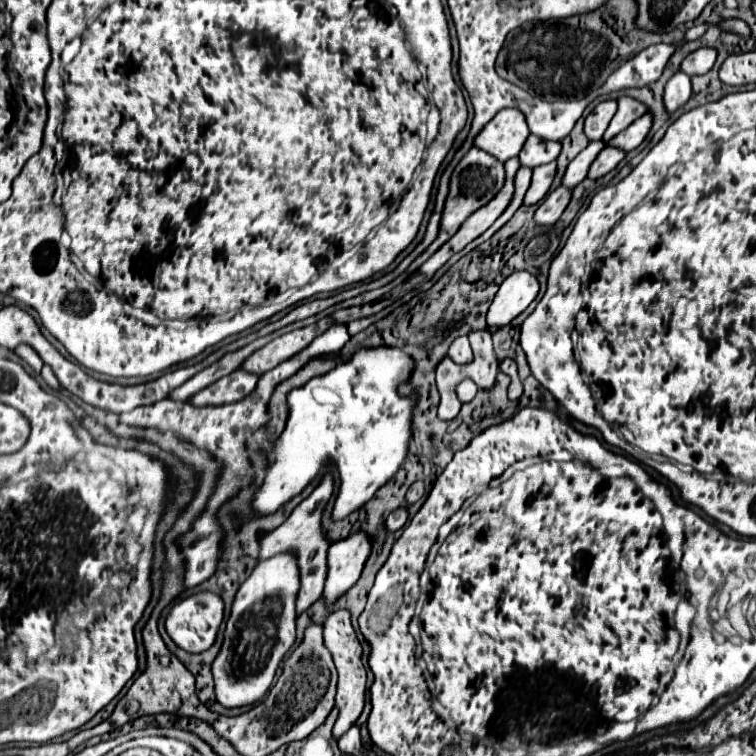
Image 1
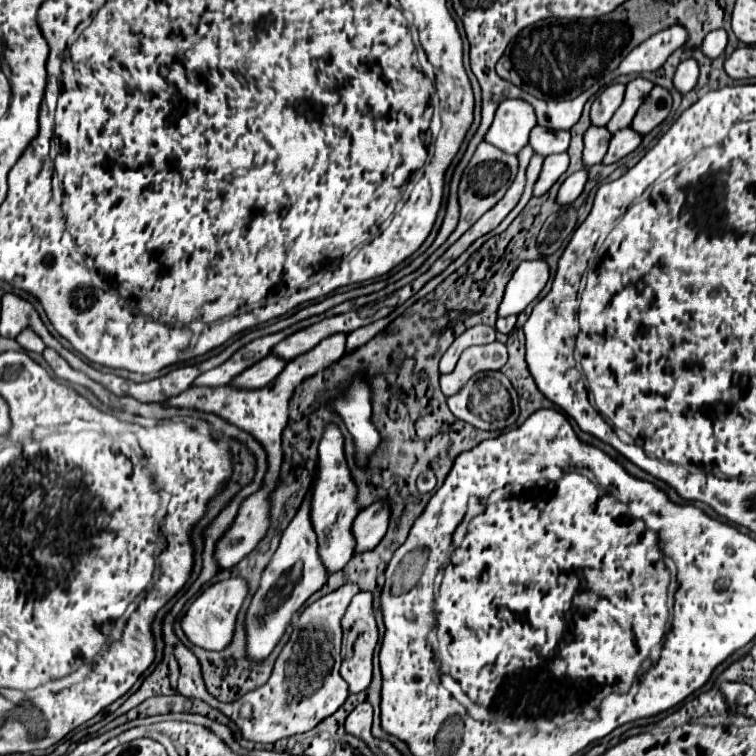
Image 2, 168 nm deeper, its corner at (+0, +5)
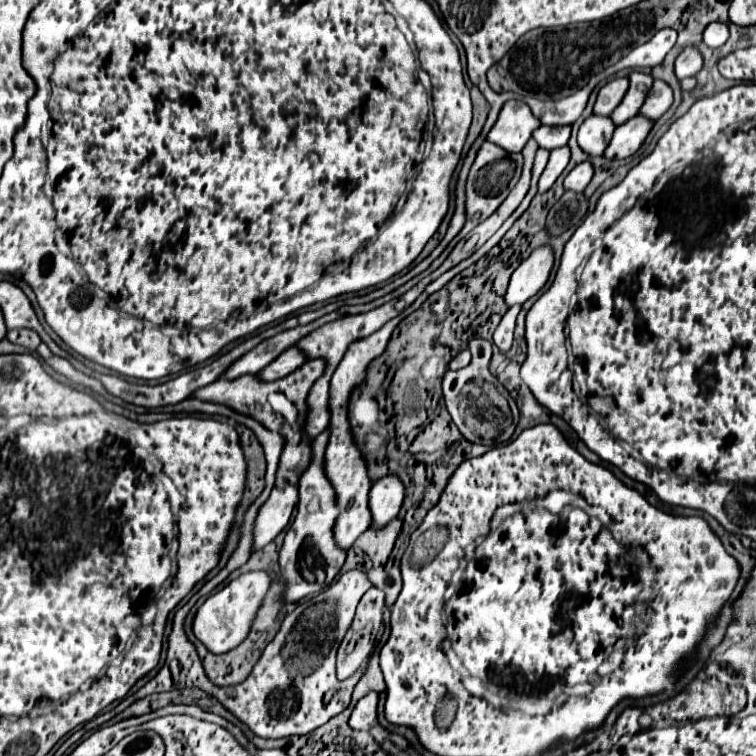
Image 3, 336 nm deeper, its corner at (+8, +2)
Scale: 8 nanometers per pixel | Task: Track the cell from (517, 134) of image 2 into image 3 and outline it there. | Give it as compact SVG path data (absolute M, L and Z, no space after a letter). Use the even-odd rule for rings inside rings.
M507 101L491 127L487 141L507 149L509 153L519 153L539 125L539 119L533 117L531 109L523 101Z

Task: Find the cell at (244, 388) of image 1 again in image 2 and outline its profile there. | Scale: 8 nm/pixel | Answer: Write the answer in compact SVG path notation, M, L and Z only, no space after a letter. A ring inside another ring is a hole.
M269 354L267 358L263 358L263 362L257 362L255 366L251 366L251 370L245 370L243 374L239 374L239 378L235 378L231 382L231 386L263 388L271 380L275 380L285 366L287 366L287 360L285 358L281 358L277 354Z

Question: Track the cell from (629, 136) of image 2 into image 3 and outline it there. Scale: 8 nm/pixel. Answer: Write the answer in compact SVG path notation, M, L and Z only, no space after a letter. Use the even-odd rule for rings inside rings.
M641 115L619 125L613 133L609 147L605 149L605 157L607 159L625 159L625 157L633 155L643 145L651 127L653 127L653 121L647 121Z

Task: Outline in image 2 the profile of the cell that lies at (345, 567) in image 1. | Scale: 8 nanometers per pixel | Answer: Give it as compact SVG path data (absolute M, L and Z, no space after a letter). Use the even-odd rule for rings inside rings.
M377 500L361 510L361 514L355 518L353 524L353 534L357 540L355 554L359 550L371 550L381 542L381 538L387 532L389 518L391 518L391 506L387 504L387 500Z

